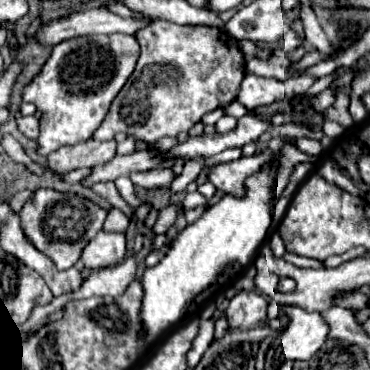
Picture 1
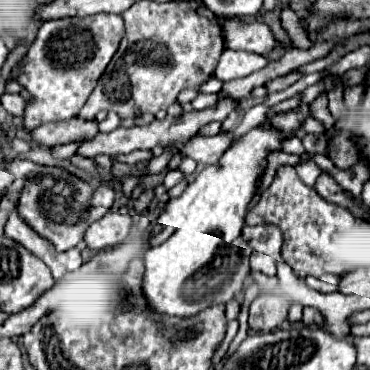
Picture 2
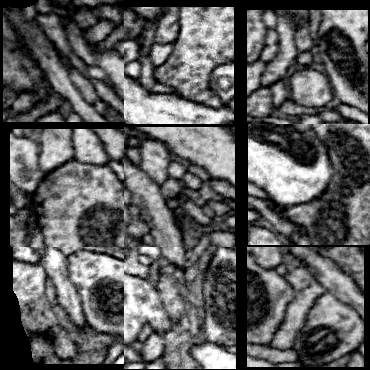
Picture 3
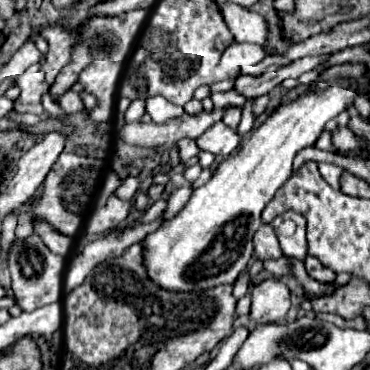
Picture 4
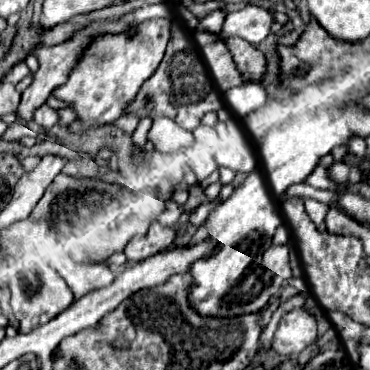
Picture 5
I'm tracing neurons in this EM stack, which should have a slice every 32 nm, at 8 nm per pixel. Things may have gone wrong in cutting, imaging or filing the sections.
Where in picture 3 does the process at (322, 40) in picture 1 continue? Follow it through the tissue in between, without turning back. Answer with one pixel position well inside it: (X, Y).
(24, 101)

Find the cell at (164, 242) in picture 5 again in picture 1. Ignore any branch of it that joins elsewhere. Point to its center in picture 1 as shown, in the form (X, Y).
(107, 248)

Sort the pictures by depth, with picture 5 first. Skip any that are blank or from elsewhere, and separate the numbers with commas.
5, 4, 3, 2, 1

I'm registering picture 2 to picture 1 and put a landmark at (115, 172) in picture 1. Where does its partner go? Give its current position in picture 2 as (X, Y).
(96, 150)

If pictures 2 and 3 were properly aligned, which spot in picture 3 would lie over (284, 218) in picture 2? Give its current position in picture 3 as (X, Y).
(204, 68)

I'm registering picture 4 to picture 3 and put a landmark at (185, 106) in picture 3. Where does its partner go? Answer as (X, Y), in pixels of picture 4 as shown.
(271, 183)

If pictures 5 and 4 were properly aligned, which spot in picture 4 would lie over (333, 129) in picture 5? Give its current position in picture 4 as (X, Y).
(340, 97)

